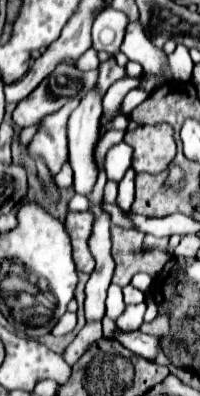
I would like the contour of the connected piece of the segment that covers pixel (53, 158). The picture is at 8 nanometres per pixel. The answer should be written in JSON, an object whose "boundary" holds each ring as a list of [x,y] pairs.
{"boundary":[[[72,98],[68,100],[60,110],[44,116],[38,122],[38,130],[34,138],[28,142],[26,152],[32,160],[42,158],[44,164],[48,166],[50,174],[58,174],[62,164],[68,160],[68,150],[66,150],[66,122],[74,106],[80,100]]]}

